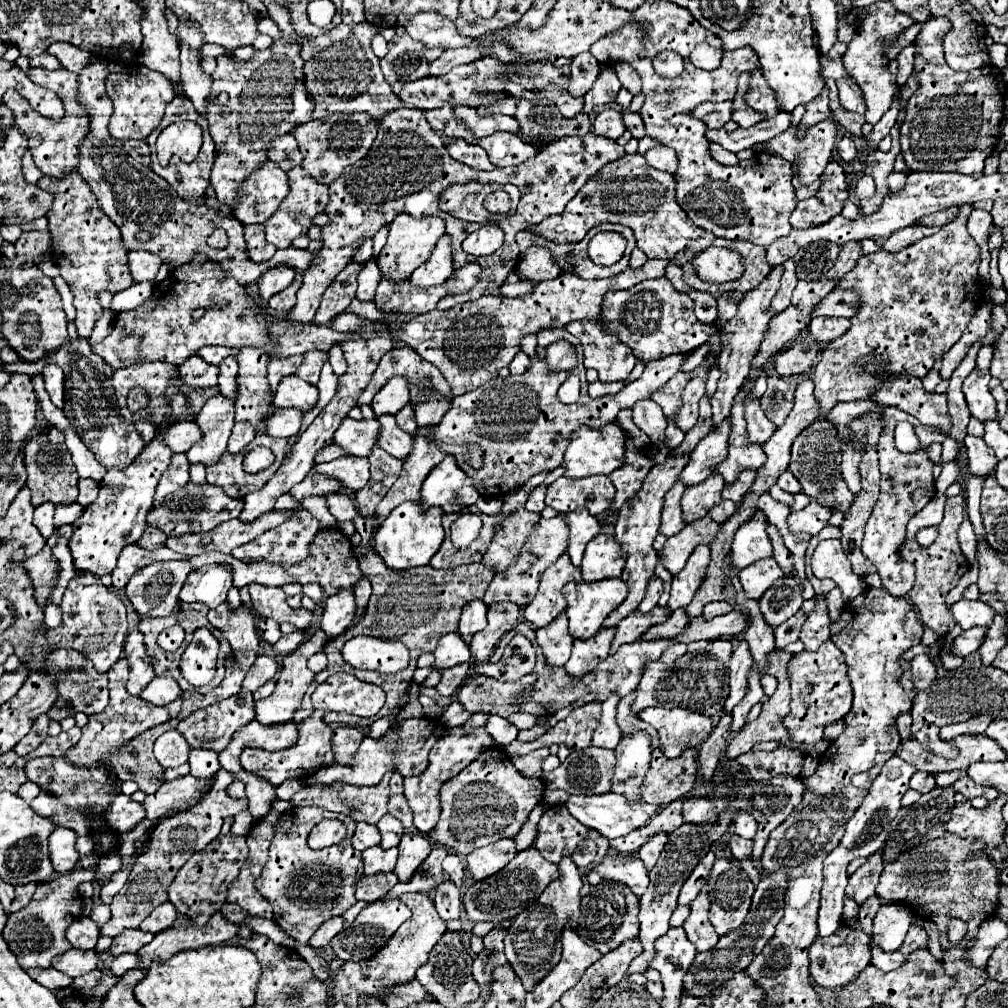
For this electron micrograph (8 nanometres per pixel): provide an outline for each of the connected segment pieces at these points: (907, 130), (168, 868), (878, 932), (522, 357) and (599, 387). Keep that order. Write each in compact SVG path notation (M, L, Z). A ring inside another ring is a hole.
M932 18L922 24L920 34L914 40L916 62L914 72L918 80L916 92L906 102L906 118L900 124L900 148L904 162L910 172L962 172L980 178L984 174L984 160L992 154L1000 140L998 124L1004 120L1004 94L1006 84L1002 80L1002 70L996 66L982 66L968 72L954 72L946 60L940 44L940 36L932 36Z
M218 770L212 776L210 790L200 798L200 802L184 812L178 812L174 816L168 816L158 822L158 826L152 830L150 840L148 840L148 850L138 856L134 868L130 872L128 882L124 888L112 898L110 908L112 908L112 918L103 926L100 935L115 937L126 930L126 928L138 928L142 920L162 902L166 902L166 892L170 882L174 880L174 874L182 868L182 864L188 862L188 858L202 850L208 842L212 842L224 824L226 818L236 816L238 812L248 808L248 798L234 800L226 794L226 786L234 780L232 774L226 770ZM162 828L162 832L158 832ZM178 828L178 832L176 832Z
M882 904L882 908L874 918L872 942L882 952L898 950L910 928L910 920L912 920L910 910L900 910L894 904Z
M518 352L518 356L512 360L512 364L508 368L510 368L510 374L522 374L522 372L526 372L528 366L530 366L530 358L524 352Z
M600 380L598 382L594 382L594 384L590 384L590 396L592 398L602 398L604 394L614 394L614 392L620 392L622 388L626 386L626 382L616 382L616 384L600 384Z

